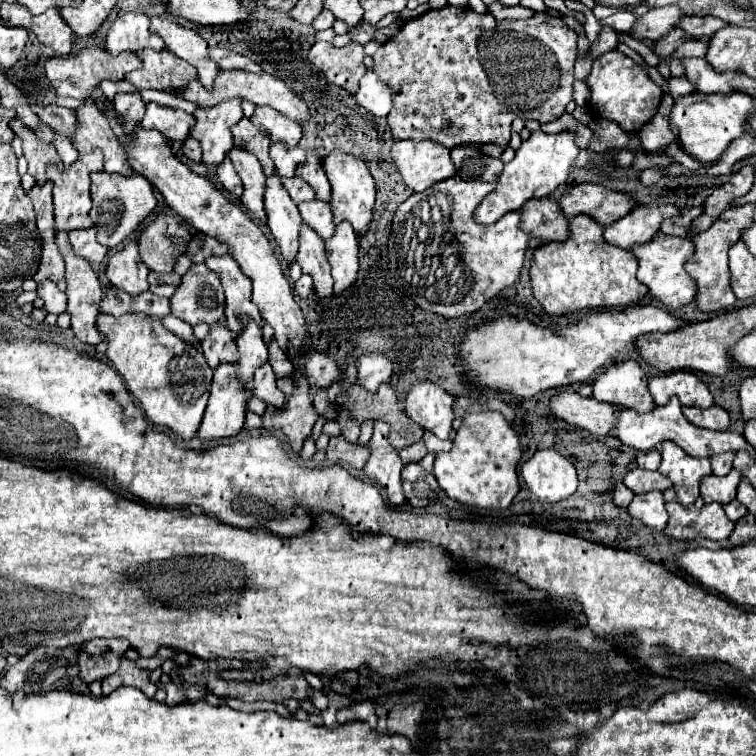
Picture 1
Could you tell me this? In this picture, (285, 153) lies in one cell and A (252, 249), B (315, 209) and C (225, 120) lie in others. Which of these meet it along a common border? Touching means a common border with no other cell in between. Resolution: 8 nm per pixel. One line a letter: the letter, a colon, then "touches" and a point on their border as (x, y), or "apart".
A: apart
B: apart
C: apart

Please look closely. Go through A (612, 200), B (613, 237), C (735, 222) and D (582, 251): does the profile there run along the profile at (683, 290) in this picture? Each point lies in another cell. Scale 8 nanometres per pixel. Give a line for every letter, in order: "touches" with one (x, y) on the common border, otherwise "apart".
A: apart
B: touches (644, 243)
C: touches (687, 272)
D: touches (637, 271)

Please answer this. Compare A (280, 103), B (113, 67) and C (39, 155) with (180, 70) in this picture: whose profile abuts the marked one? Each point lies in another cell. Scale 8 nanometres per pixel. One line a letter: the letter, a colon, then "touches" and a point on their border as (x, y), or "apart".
A: touches (188, 84)
B: touches (135, 69)
C: apart

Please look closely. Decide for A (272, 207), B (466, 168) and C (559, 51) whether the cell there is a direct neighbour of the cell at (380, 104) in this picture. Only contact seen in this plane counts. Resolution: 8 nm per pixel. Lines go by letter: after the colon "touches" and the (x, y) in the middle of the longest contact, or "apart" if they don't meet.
A: apart
B: apart
C: touches (388, 87)

